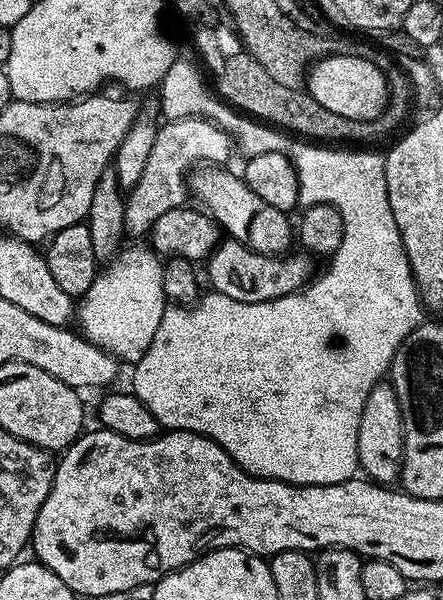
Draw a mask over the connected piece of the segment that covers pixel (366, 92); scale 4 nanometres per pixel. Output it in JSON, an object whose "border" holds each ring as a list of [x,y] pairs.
{"border":[[[331,54],[327,58],[318,58],[308,71],[307,91],[328,111],[350,120],[375,120],[389,102],[389,81],[385,73],[375,68],[371,60],[363,60],[363,56]]]}

